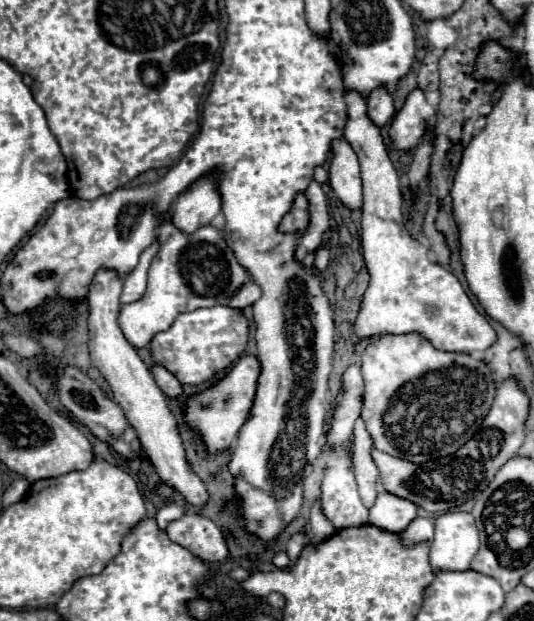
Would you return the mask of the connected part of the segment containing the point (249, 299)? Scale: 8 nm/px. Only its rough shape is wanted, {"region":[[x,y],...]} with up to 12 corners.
{"region":[[246,282],[230,300],[230,306],[244,310],[260,298],[260,288]]}

